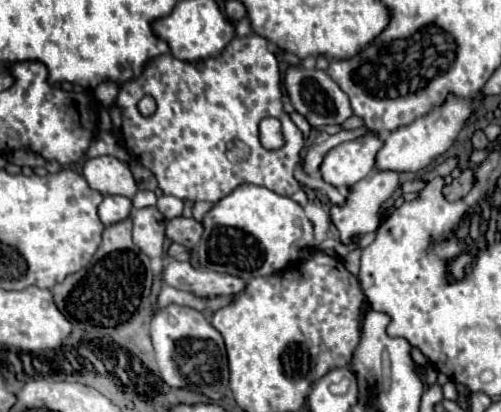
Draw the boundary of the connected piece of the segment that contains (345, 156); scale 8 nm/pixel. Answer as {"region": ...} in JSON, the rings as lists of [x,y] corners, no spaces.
{"region":[[[362,135],[332,147],[320,163],[322,179],[334,187],[352,187],[374,171],[378,147],[382,147],[382,141],[374,135]]]}

